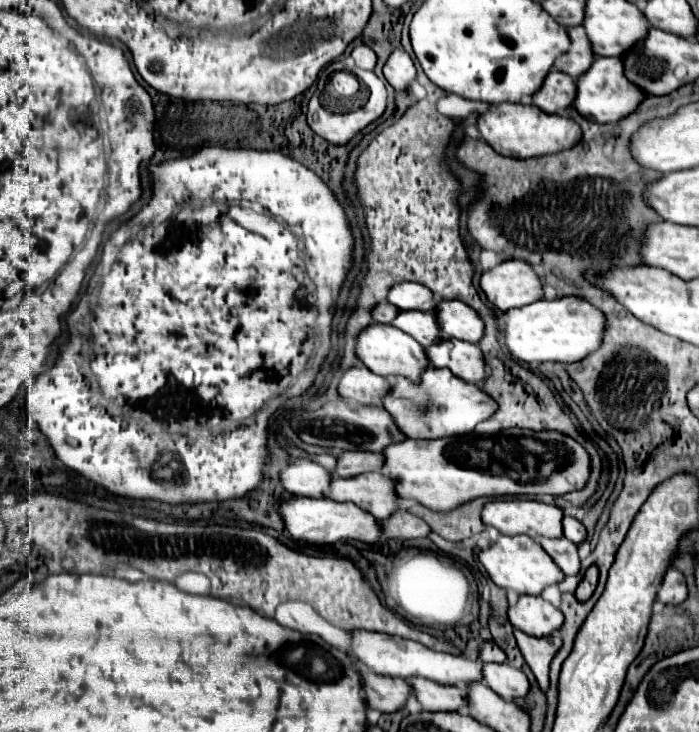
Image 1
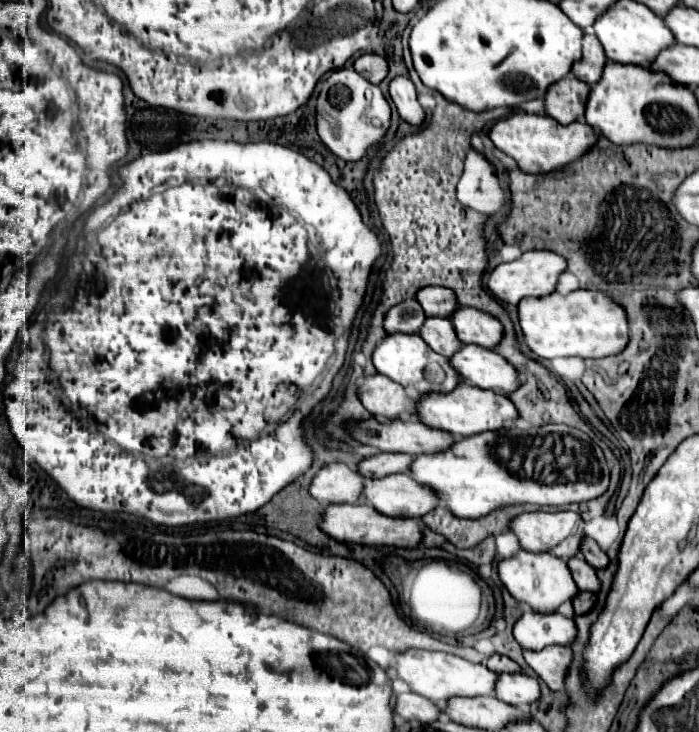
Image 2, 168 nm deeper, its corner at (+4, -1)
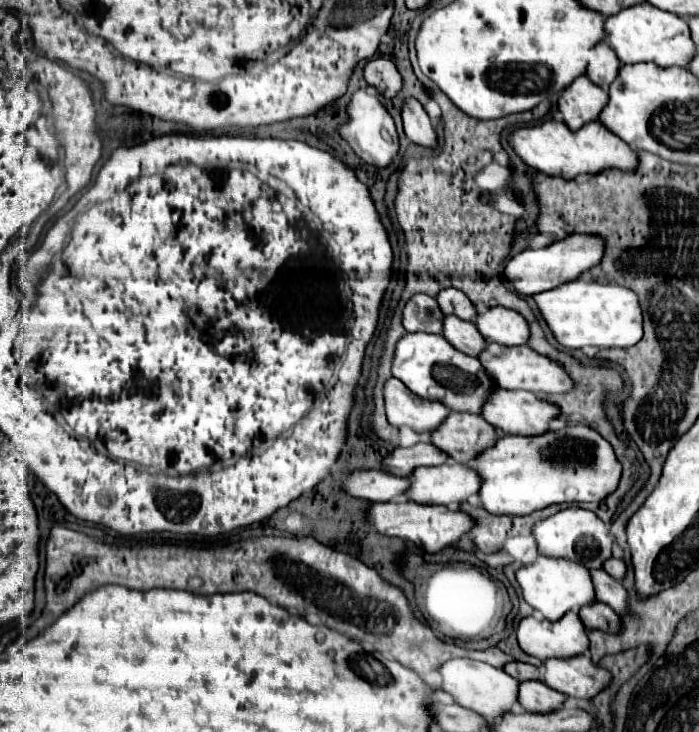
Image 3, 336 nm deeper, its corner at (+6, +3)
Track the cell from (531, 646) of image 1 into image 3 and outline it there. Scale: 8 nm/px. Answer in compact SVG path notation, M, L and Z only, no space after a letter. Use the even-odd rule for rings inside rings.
M578 654L572 658L548 658L544 660L546 678L544 682L572 698L588 700L596 696L608 682L610 674L590 662L590 658Z

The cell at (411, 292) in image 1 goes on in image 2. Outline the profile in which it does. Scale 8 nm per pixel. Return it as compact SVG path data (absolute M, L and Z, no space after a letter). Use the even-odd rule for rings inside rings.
M444 286L422 288L416 294L416 298L422 304L426 316L444 316L444 318L450 318L450 314L454 314L454 308L458 308L458 300L456 300L454 290L448 290Z

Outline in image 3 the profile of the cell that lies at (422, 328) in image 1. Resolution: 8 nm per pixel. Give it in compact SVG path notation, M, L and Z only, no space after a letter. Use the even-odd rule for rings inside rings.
M446 316L444 324L442 324L442 336L460 352L468 354L468 356L476 356L484 346L484 338L480 336L480 332L476 330L476 326L472 322L460 320L456 316Z

